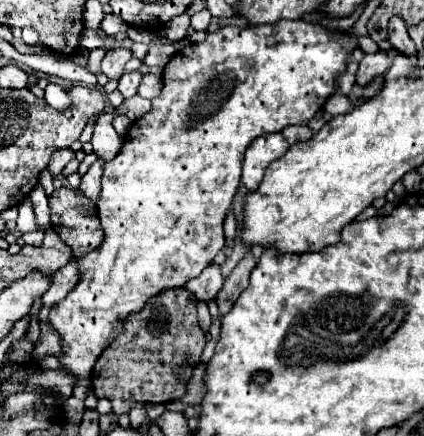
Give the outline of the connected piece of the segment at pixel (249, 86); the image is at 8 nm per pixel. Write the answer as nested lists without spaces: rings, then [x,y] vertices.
[[[278,20],[274,24],[248,26],[248,28],[222,26],[216,32],[208,34],[208,38],[204,42],[190,44],[184,50],[180,50],[178,54],[172,56],[172,60],[166,64],[164,74],[162,74],[164,88],[162,88],[160,96],[156,96],[152,100],[152,110],[132,124],[132,128],[124,136],[124,146],[118,152],[118,156],[104,164],[102,192],[100,192],[100,200],[98,200],[98,218],[100,218],[100,224],[104,228],[104,242],[102,242],[102,246],[92,250],[90,254],[78,258],[78,268],[80,268],[80,274],[82,274],[80,282],[70,290],[70,294],[62,302],[58,302],[50,308],[50,322],[64,340],[64,356],[60,358],[62,368],[60,370],[48,370],[48,368],[42,366],[40,374],[34,376],[34,388],[46,388],[46,386],[54,388],[54,396],[58,396],[58,400],[64,402],[72,394],[72,388],[74,388],[76,380],[90,376],[98,356],[122,332],[122,322],[130,312],[138,312],[146,304],[146,300],[156,296],[160,290],[184,286],[190,278],[196,278],[214,260],[218,250],[224,246],[222,224],[224,224],[226,214],[232,210],[232,200],[234,200],[234,194],[240,186],[244,150],[250,146],[250,142],[256,136],[264,136],[268,132],[282,132],[286,126],[292,126],[292,124],[308,124],[324,108],[324,102],[328,100],[328,96],[334,94],[336,80],[346,70],[348,60],[352,58],[352,52],[356,48],[358,48],[358,36],[354,36],[350,32],[330,30],[330,28],[324,28],[322,24],[310,24],[310,22],[304,22],[304,20]]]

